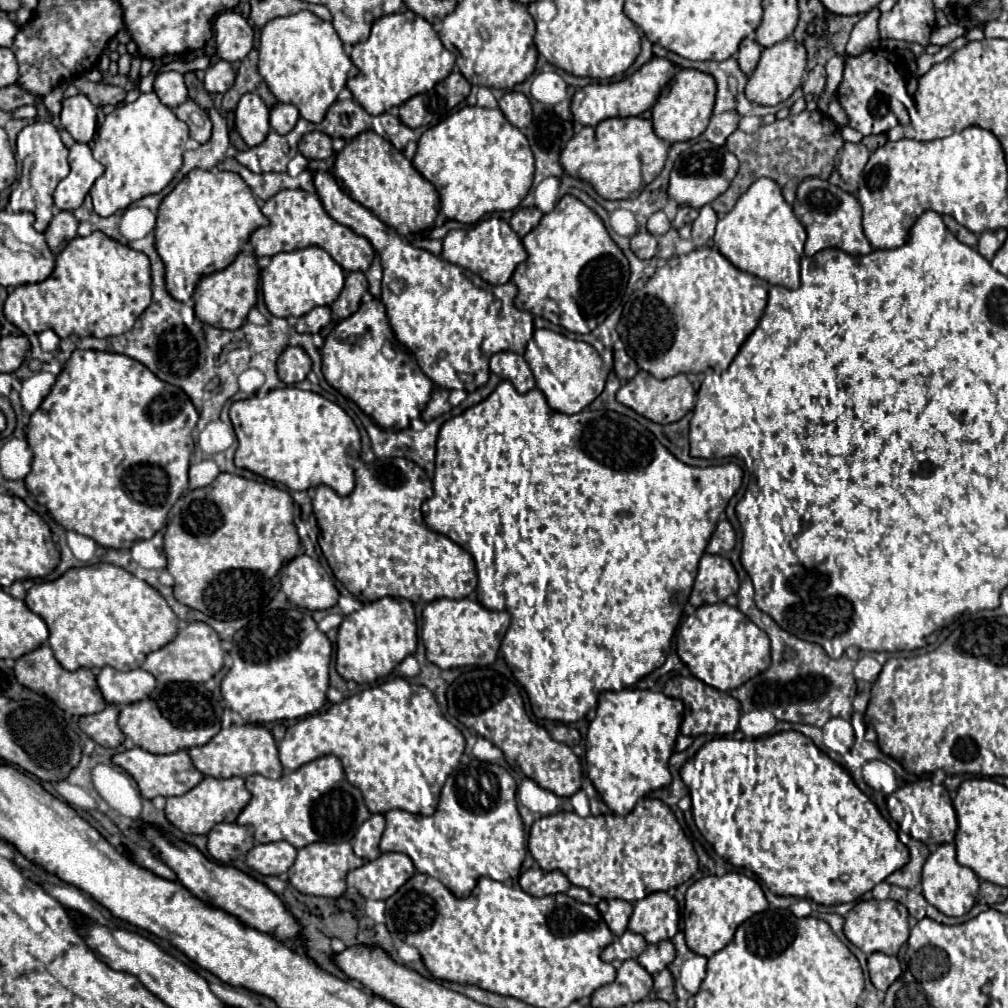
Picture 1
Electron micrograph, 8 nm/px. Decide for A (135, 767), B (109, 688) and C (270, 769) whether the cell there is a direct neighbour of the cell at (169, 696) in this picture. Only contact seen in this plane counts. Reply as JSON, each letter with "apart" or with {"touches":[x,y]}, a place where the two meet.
{"A":{"touches":[159,753]},"B":{"touches":[141,699]},"C":{"touches":[206,742]}}

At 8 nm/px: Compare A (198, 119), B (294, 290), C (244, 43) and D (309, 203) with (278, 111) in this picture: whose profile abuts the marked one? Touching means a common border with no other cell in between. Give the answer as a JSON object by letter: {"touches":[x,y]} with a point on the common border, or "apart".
{"A":"apart","B":"apart","C":"apart","D":"apart"}

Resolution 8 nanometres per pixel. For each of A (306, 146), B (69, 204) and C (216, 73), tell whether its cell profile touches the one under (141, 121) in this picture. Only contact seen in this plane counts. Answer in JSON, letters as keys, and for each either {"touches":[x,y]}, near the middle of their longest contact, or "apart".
{"A":"apart","B":{"touches":[101,175]},"C":"apart"}

